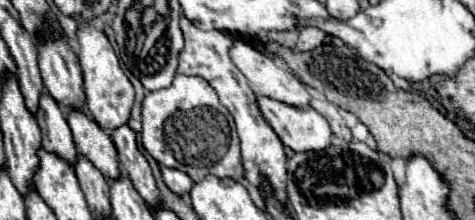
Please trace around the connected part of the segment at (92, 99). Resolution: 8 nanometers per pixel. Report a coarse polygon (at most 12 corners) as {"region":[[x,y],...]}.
{"region":[[78,26],[88,116],[128,124],[134,88],[104,32]]}

